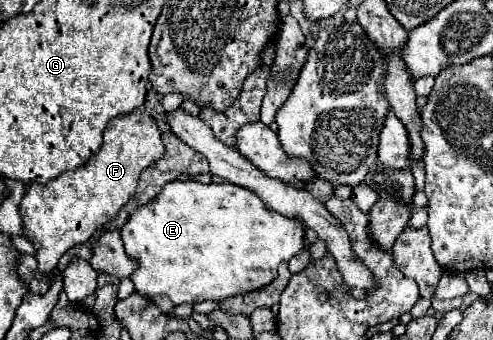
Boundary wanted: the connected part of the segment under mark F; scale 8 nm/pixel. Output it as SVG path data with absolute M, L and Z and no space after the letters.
M131 112L125 116L113 118L113 120L109 120L109 124L103 132L101 150L97 154L93 154L83 166L79 166L75 172L63 172L61 176L53 178L47 184L31 182L27 186L27 192L19 204L19 214L23 220L23 236L35 246L35 258L39 262L41 274L51 274L57 268L57 262L63 252L67 252L71 246L87 242L95 230L99 230L109 220L113 220L117 216L117 212L133 198L139 174L149 164L153 164L157 158L161 158L165 152L159 134L161 132L159 132L155 120L147 114Z

